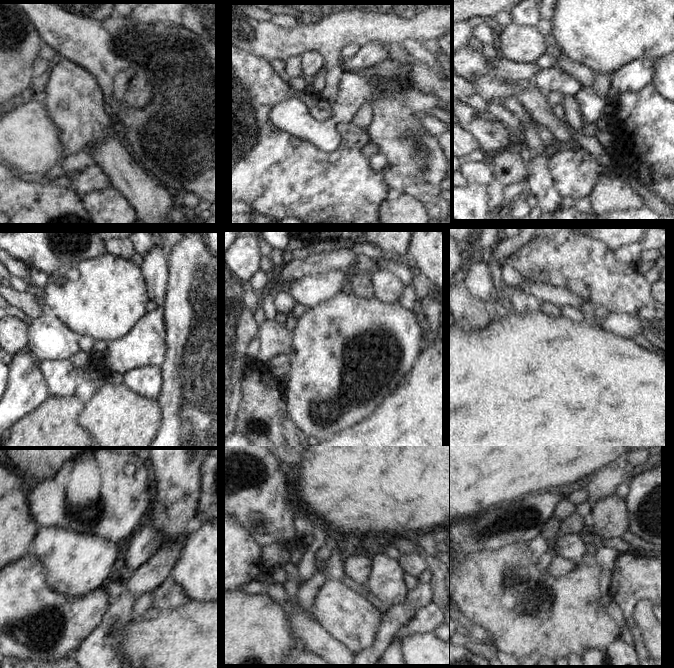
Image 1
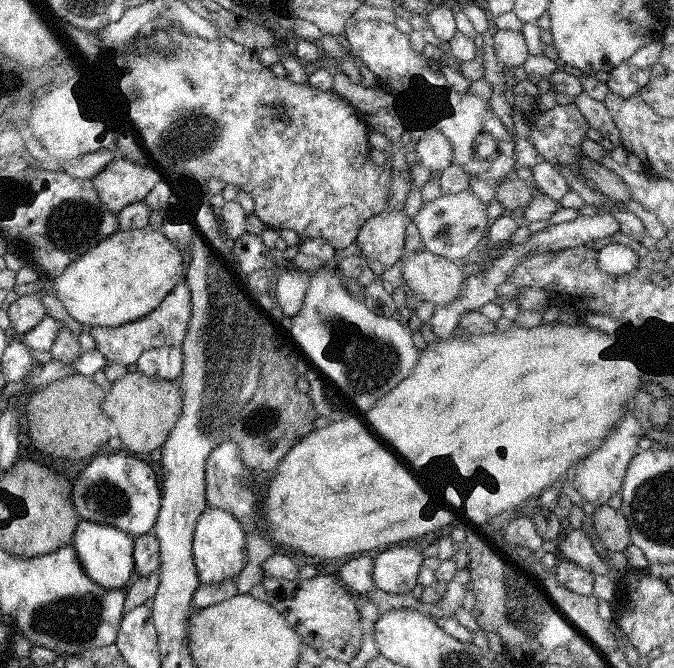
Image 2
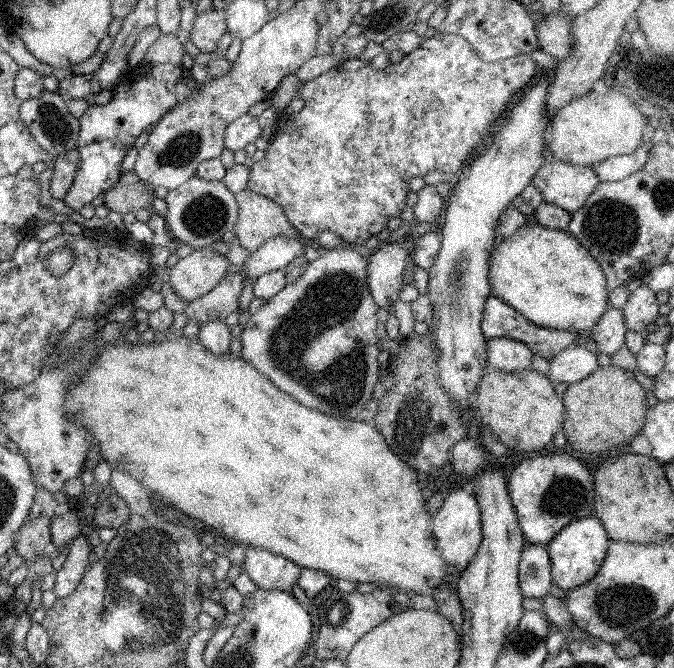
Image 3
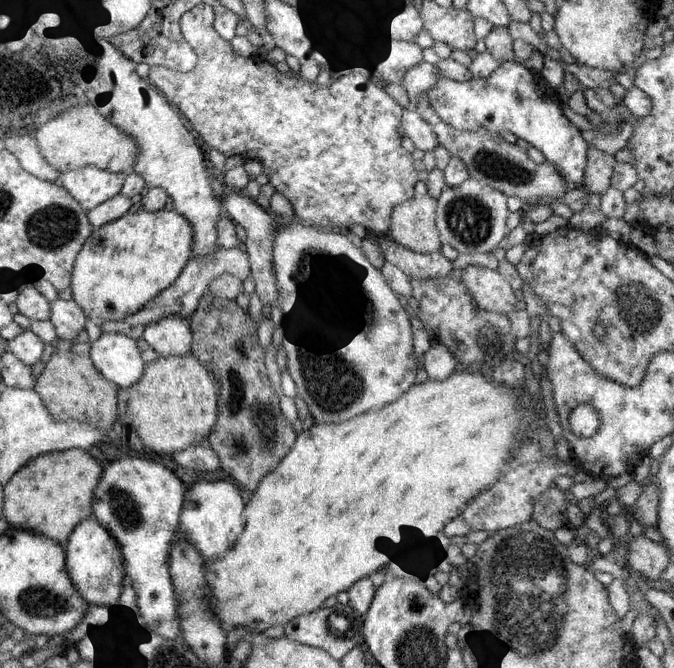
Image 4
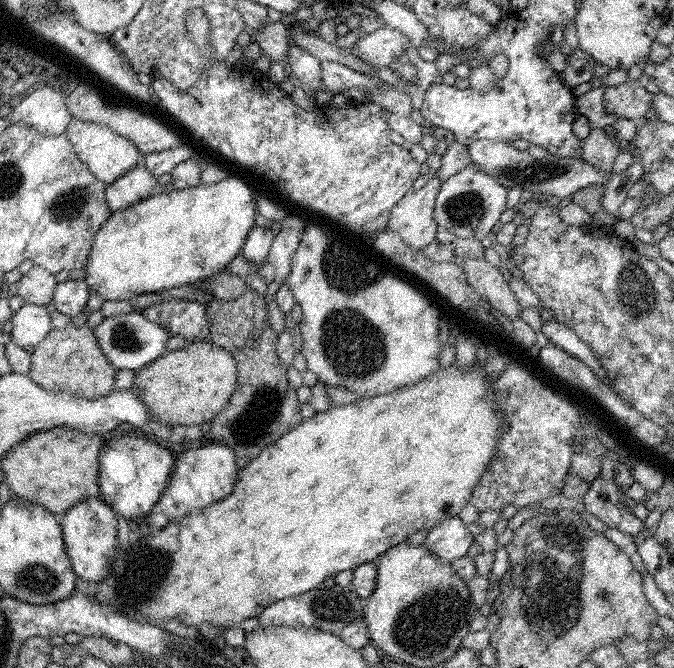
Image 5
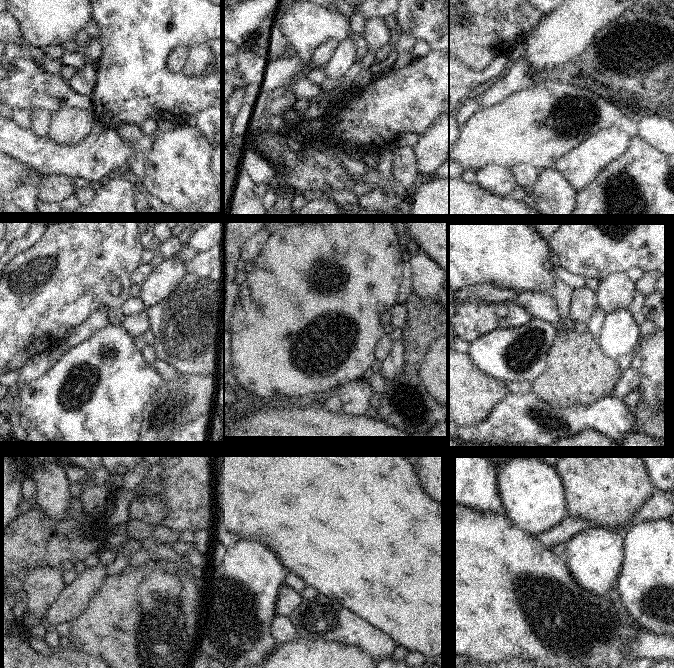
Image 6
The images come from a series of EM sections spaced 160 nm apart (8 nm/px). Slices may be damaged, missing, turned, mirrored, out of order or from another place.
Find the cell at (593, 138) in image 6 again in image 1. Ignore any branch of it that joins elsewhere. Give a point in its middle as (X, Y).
(113, 214)

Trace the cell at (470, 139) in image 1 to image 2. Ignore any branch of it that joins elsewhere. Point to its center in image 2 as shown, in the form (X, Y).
(435, 152)

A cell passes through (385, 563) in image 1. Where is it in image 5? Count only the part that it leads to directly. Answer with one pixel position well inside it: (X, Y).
(450, 539)

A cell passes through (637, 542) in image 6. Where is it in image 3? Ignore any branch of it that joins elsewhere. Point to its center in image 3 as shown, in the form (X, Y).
(637, 583)

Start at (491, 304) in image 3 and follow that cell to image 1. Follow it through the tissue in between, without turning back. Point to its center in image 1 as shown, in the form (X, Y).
(145, 346)

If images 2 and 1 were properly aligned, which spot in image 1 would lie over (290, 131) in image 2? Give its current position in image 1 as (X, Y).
(303, 135)

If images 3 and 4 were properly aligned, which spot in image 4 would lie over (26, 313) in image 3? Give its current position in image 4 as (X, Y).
(643, 316)

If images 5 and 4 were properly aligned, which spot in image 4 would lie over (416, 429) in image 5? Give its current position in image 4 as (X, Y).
(389, 453)

